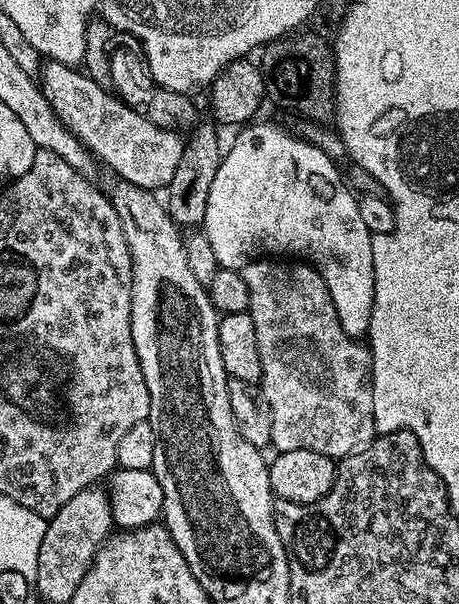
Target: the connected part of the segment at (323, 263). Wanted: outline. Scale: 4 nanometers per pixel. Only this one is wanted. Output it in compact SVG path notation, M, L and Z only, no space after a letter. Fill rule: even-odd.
M255 121L253 124L247 124L237 131L234 143L229 143L228 149L223 153L222 163L216 172L216 180L212 180L212 192L208 192L208 212L204 212L202 226L208 244L212 244L212 252L216 252L216 260L219 267L224 270L241 271L243 266L253 262L263 256L285 256L290 260L301 260L309 264L320 272L324 284L328 284L328 292L332 296L332 304L336 304L336 316L348 332L350 338L361 339L369 331L370 317L372 316L372 304L374 303L374 265L372 264L372 232L364 224L364 219L360 217L360 208L358 207L358 198L356 194L346 188L340 172L337 171L336 162L330 159L320 150L308 144L297 134L286 130L282 126L273 126L270 122Z

